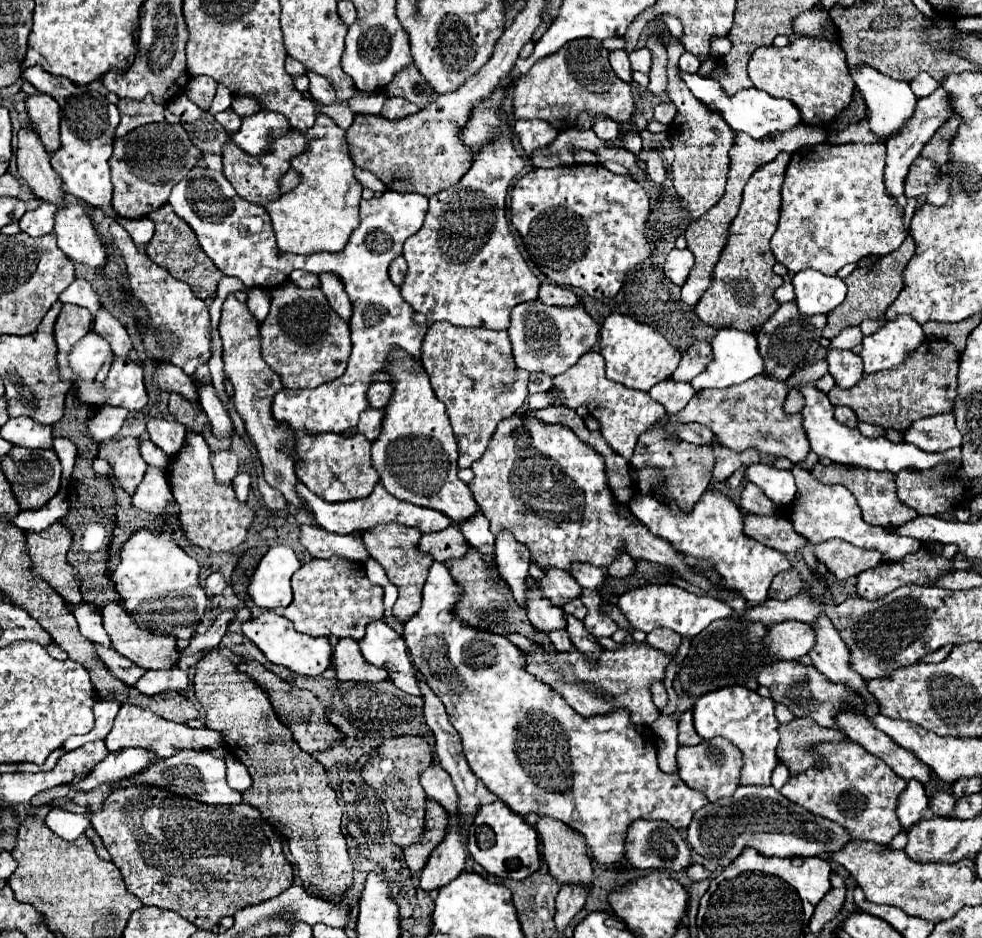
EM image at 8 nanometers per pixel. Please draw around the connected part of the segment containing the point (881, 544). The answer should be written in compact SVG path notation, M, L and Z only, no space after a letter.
M793 467L791 471L795 475L799 497L789 507L789 519L795 527L795 531L801 531L803 535L807 535L807 539L811 543L821 543L821 539L843 539L843 541L847 541L851 545L857 545L857 547L863 547L863 549L881 551L883 561L899 561L907 553L915 553L923 547L913 537L897 535L893 531L887 531L885 527L867 525L861 517L861 511L859 511L859 505L857 505L855 497L845 487L841 487L841 485L823 485L817 479L813 479L813 475L809 475L807 469L801 469L801 467Z

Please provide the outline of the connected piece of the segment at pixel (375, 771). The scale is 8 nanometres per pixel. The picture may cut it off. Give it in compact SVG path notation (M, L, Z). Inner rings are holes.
M411 735L391 737L387 741L383 741L383 745L379 747L377 753L379 755L363 767L363 771L361 771L363 779L383 797L383 803L385 803L387 815L389 815L391 841L399 847L409 847L409 845L417 843L417 839L425 831L427 795L419 783L419 777L421 777L421 771L425 771L425 767L433 765L435 755L423 737L411 737Z

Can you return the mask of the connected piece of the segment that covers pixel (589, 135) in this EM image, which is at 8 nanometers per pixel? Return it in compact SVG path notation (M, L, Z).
M565 129L559 133L557 141L551 143L549 149L537 149L533 151L531 155L531 163L535 167L561 167L570 166L575 163L573 153L577 149L587 149L587 151L593 151L599 161L617 161L621 165L625 165L633 177L639 181L643 177L639 165L637 165L637 159L631 151L627 149L621 149L621 147L609 147L605 145L593 131L579 131L579 129Z

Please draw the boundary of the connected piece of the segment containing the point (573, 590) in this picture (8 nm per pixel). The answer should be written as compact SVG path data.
M549 569L545 579L541 579L541 589L543 595L553 603L553 605L565 605L571 599L581 597L581 587L579 583L571 577L571 573L565 573L561 569Z

